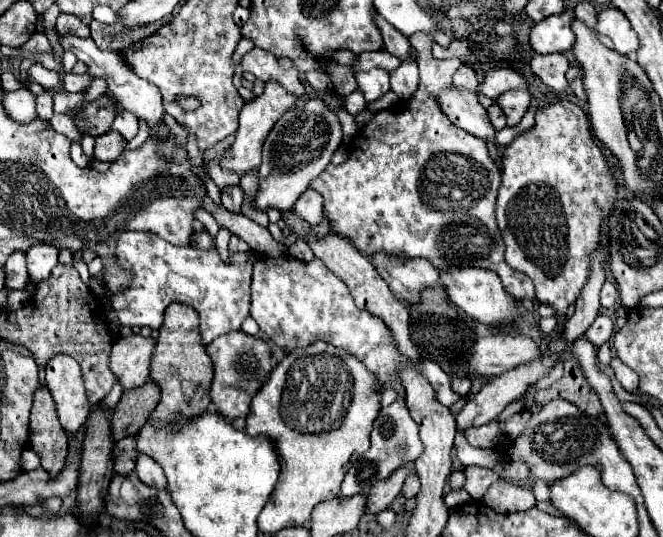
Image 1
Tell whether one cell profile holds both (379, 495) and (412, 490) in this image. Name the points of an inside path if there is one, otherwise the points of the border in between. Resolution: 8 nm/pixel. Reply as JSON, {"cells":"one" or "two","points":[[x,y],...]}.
{"cells":"two","points":[[402,494],[403,483],[405,482],[407,475],[414,472]]}

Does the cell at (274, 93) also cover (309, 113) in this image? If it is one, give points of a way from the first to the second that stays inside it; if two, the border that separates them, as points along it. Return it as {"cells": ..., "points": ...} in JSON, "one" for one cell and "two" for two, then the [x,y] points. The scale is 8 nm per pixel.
{"cells":"two","points":[[258,169],[262,163],[263,145],[267,140],[268,134],[275,126],[275,123],[287,111],[293,108]]}

